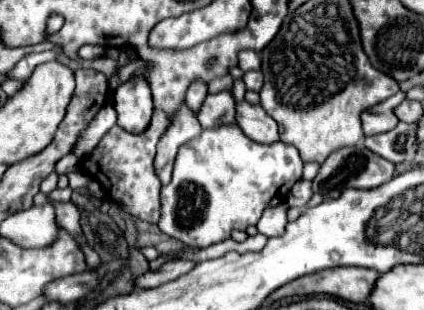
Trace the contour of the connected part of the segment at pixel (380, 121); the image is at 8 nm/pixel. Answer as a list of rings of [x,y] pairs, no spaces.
[[[399,91],[393,97],[385,99],[383,103],[379,103],[379,105],[363,111],[363,115],[361,115],[363,133],[365,135],[379,135],[379,133],[387,133],[387,131],[395,129],[397,123],[399,123],[399,119],[397,119],[397,115],[393,111],[395,111],[395,107],[403,99],[405,99],[405,93]]]

